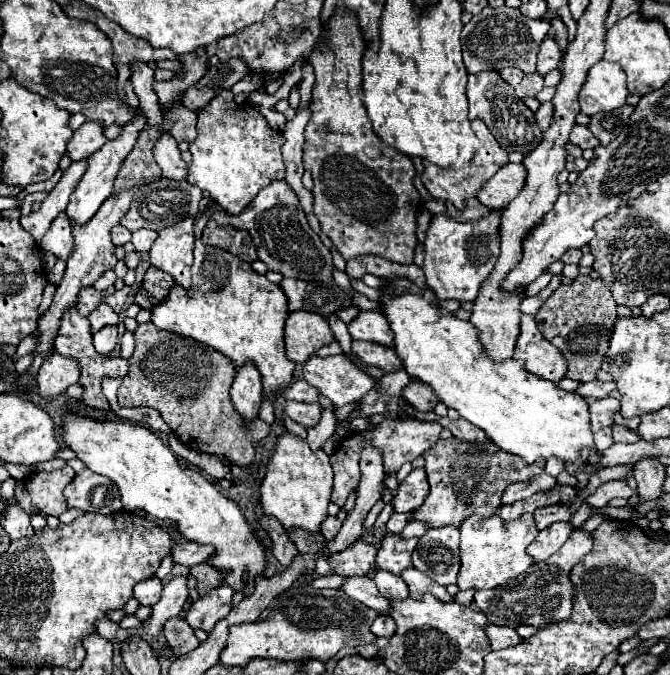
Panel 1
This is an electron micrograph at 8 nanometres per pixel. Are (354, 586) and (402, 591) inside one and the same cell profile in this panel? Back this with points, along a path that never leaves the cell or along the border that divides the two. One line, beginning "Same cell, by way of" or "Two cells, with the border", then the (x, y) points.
Two cells, with the border (371, 577), (372, 580), (375, 582), (375, 585), (377, 586), (379, 593), (381, 593), (383, 597), (386, 597), (391, 602)

